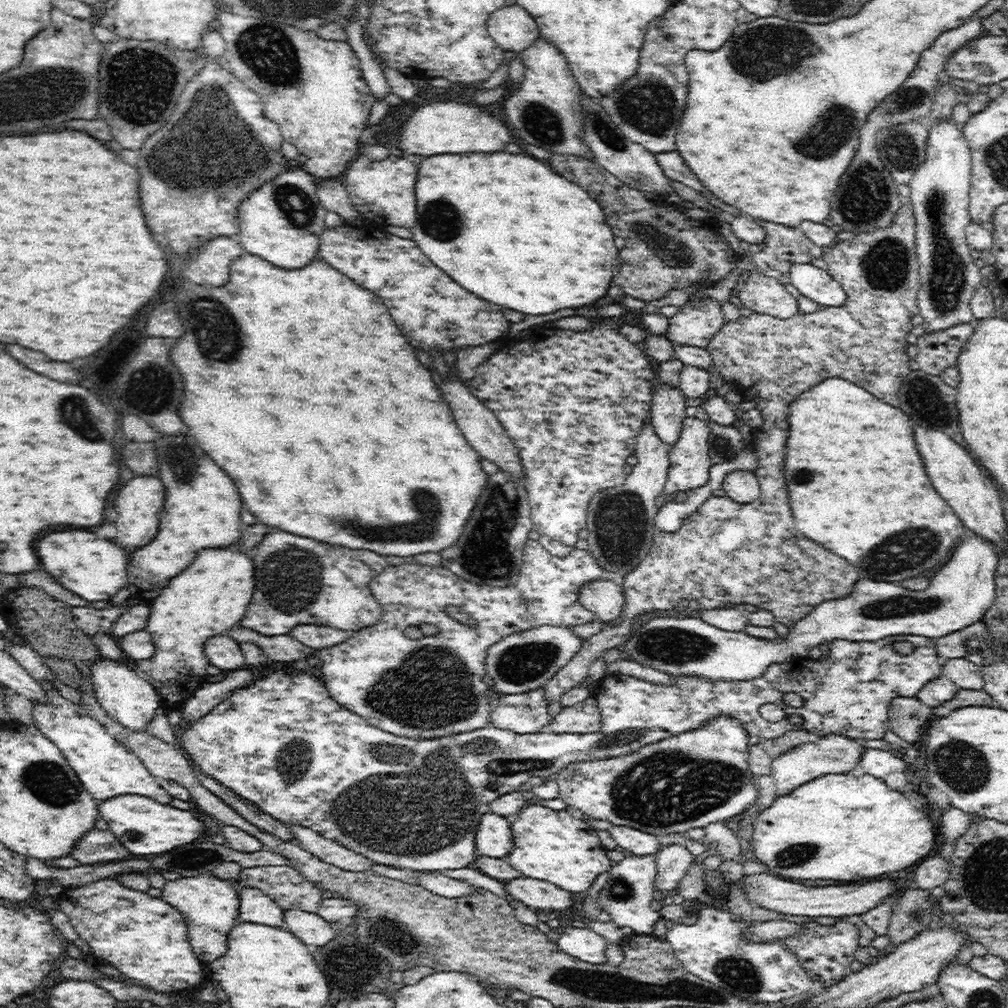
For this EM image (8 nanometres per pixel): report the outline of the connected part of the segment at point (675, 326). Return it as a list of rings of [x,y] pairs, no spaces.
[[[710,297],[690,301],[672,317],[664,336],[672,344],[698,346],[707,349],[716,332],[724,326],[724,314],[720,303]]]

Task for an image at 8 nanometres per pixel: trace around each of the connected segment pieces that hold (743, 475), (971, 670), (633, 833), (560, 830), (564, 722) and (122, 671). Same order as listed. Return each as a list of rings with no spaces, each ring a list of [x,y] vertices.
[[[748,470],[730,472],[719,487],[726,496],[738,504],[748,504],[761,494],[755,472]]]
[[[952,658],[942,661],[944,676],[947,676],[958,689],[980,690],[982,682],[979,661],[972,663],[964,658]]]
[[[613,825],[608,832],[618,846],[638,856],[655,854],[660,849],[658,835],[648,834],[628,825]]]
[[[531,804],[517,814],[516,820],[510,818],[516,848],[512,848],[506,859],[524,876],[560,884],[560,888],[574,893],[584,892],[602,870],[610,868],[610,860],[600,848],[598,844],[600,840],[594,836],[597,834],[596,831],[588,828],[585,821],[574,818],[566,809],[556,811],[542,805]]]
[[[589,696],[574,706],[563,707],[550,721],[550,730],[555,734],[600,732],[601,726],[602,715],[594,696]]]
[[[102,658],[92,664],[91,680],[97,701],[114,723],[134,732],[147,730],[148,722],[160,705],[158,693],[147,678],[116,660]]]

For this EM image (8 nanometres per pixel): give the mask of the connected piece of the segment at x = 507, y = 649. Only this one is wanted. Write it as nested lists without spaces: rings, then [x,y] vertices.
[[[551,624],[523,629],[495,642],[487,648],[485,660],[487,676],[494,680],[494,696],[518,695],[544,687],[573,656],[576,656],[581,646],[581,638],[569,627]]]

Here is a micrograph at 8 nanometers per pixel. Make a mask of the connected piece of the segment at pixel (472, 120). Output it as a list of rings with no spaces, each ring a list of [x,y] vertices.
[[[452,100],[423,105],[408,116],[397,135],[398,148],[426,157],[462,152],[500,152],[510,142],[510,130],[483,108]]]

